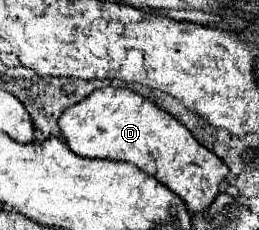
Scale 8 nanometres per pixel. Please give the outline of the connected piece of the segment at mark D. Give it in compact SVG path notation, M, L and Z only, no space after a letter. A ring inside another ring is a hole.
M108 86L94 90L82 102L70 106L58 118L58 126L74 154L138 166L178 194L186 202L190 214L198 214L212 204L220 192L218 186L228 174L228 166L224 166L216 154L200 146L176 118L128 88Z

